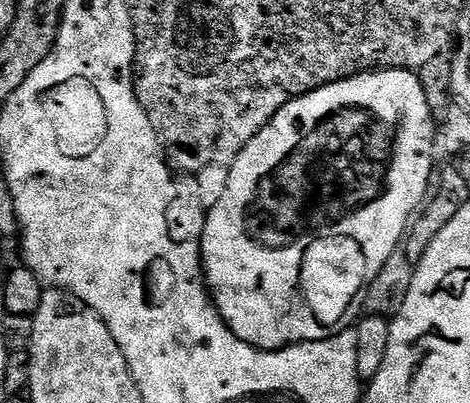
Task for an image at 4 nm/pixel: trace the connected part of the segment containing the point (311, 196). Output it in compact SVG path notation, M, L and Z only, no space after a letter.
M376 69L356 73L345 81L313 89L310 93L289 101L242 148L240 155L234 158L229 166L228 191L224 191L224 199L220 199L220 203L213 205L206 214L206 229L202 232L200 242L206 287L214 299L214 306L231 331L244 343L268 350L284 349L287 345L301 345L304 341L327 341L329 337L347 332L363 312L367 289L387 263L388 257L403 244L412 218L423 208L427 200L428 190L435 176L435 140L436 122L430 116L422 78L417 72L409 69Z

